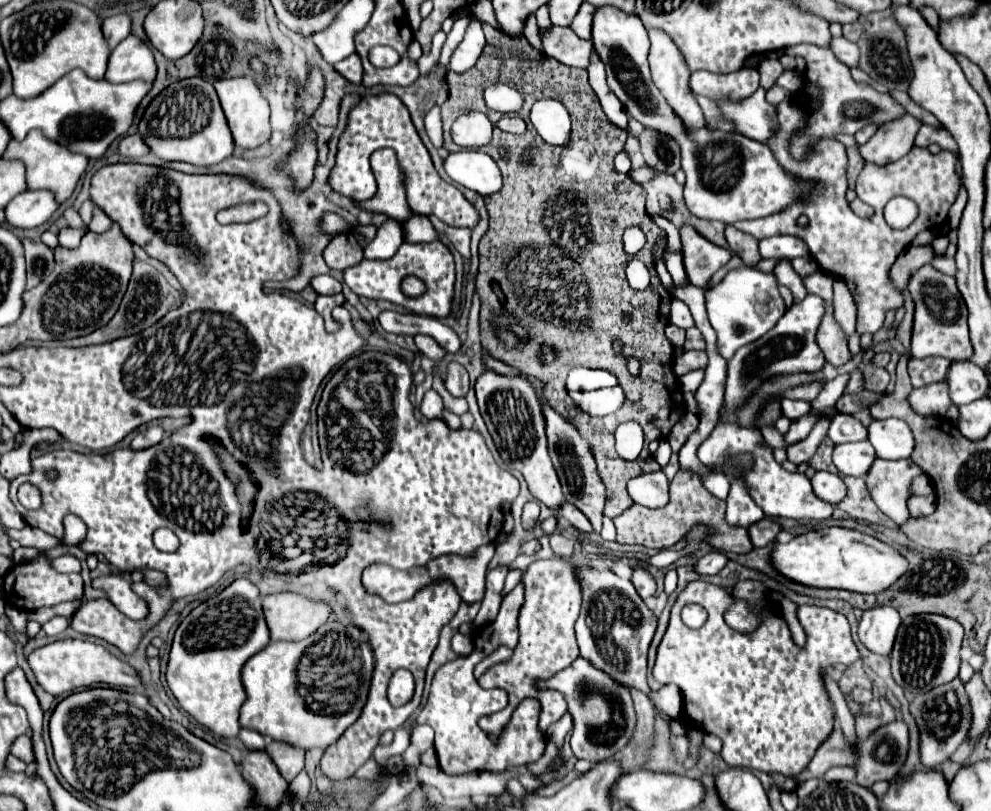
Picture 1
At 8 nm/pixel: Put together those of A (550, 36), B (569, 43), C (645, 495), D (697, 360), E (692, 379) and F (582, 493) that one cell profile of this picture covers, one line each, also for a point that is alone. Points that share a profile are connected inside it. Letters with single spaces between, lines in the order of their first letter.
A B
C
D
E
F

